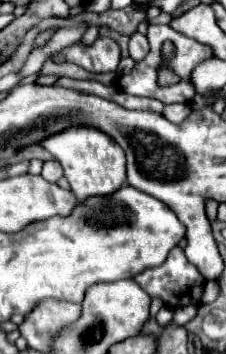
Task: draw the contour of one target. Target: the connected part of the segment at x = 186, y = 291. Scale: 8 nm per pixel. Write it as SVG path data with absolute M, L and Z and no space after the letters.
M174 247L164 265L138 273L134 281L150 297L162 299L164 305L170 309L202 305L206 279L192 263L188 263L182 247Z

